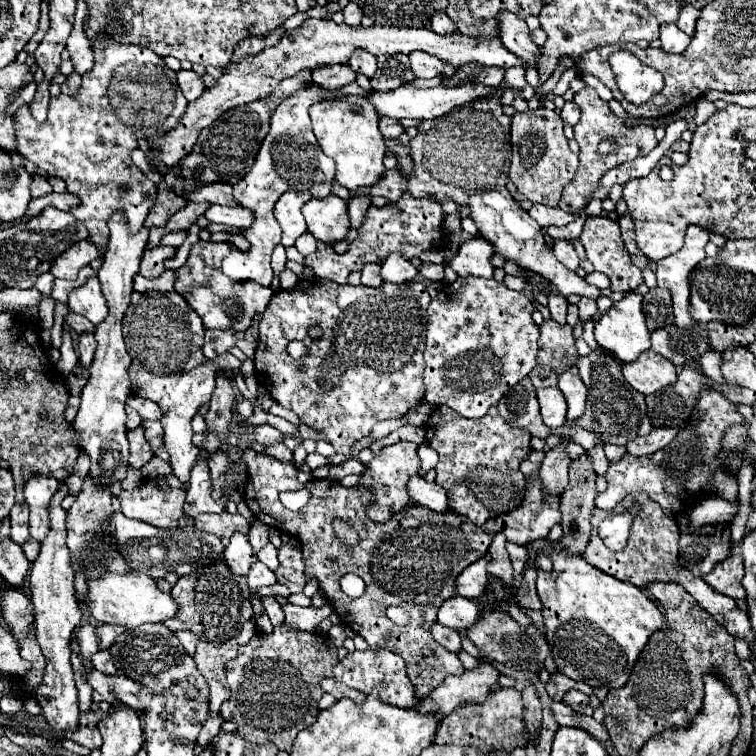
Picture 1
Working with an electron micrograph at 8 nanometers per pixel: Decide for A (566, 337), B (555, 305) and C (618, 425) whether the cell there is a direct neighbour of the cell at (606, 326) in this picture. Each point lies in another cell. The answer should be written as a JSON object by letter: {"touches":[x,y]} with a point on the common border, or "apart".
{"A":"apart","B":"apart","C":{"touches":[612,354]}}

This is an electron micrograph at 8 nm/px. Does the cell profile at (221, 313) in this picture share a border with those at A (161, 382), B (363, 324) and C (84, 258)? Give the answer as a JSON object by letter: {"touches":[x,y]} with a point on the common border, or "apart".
{"A":{"touches":[191,307]},"B":{"touches":[268,303]},"C":"apart"}

